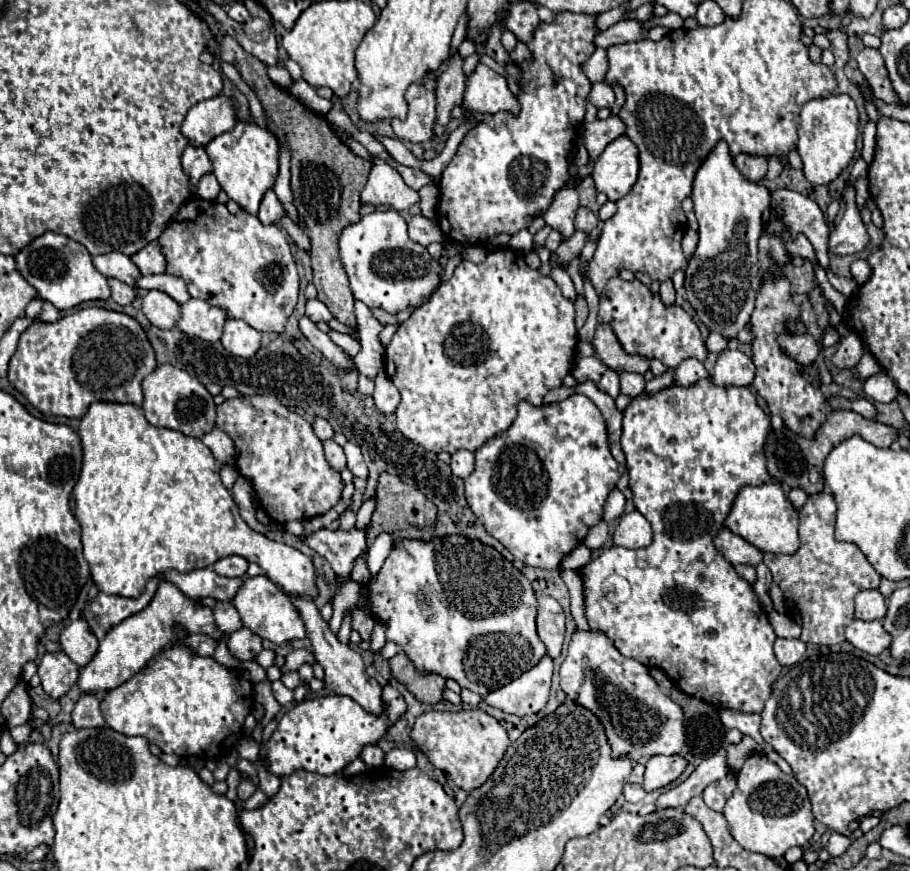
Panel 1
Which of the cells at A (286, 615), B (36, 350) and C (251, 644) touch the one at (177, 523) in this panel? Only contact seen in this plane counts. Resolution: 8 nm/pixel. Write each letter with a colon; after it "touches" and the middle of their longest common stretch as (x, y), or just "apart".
A: touches (274, 583)
B: touches (111, 401)
C: apart

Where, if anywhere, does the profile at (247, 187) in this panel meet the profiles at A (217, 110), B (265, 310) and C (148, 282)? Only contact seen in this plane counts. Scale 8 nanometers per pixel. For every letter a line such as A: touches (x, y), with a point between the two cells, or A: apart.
A: touches (222, 133)
B: touches (248, 212)
C: apart

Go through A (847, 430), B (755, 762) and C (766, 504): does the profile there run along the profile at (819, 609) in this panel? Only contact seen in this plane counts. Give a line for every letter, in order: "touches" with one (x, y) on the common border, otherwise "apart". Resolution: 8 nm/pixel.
A: touches (816, 492)
B: apart
C: touches (798, 540)

